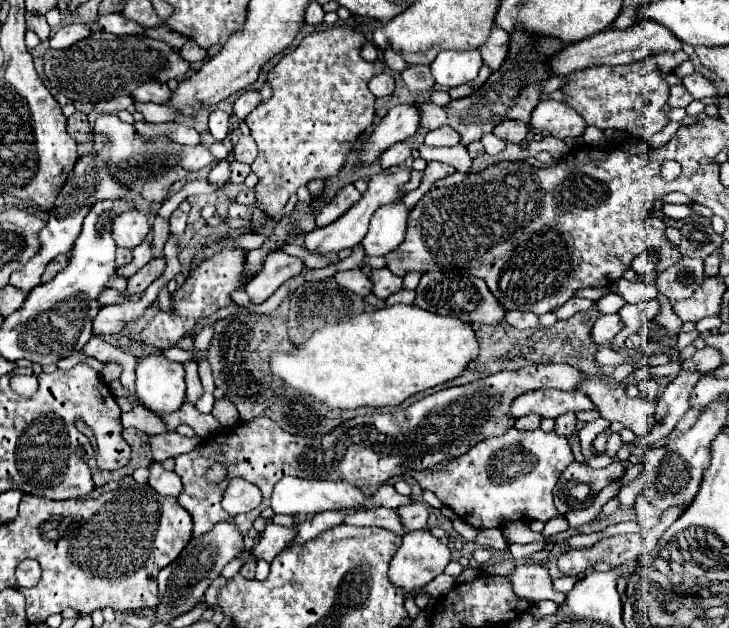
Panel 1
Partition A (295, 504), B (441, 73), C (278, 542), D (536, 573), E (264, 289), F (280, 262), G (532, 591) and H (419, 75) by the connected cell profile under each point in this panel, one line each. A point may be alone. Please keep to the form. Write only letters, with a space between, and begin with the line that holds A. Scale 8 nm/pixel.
A
B
C
D G
E F
H

